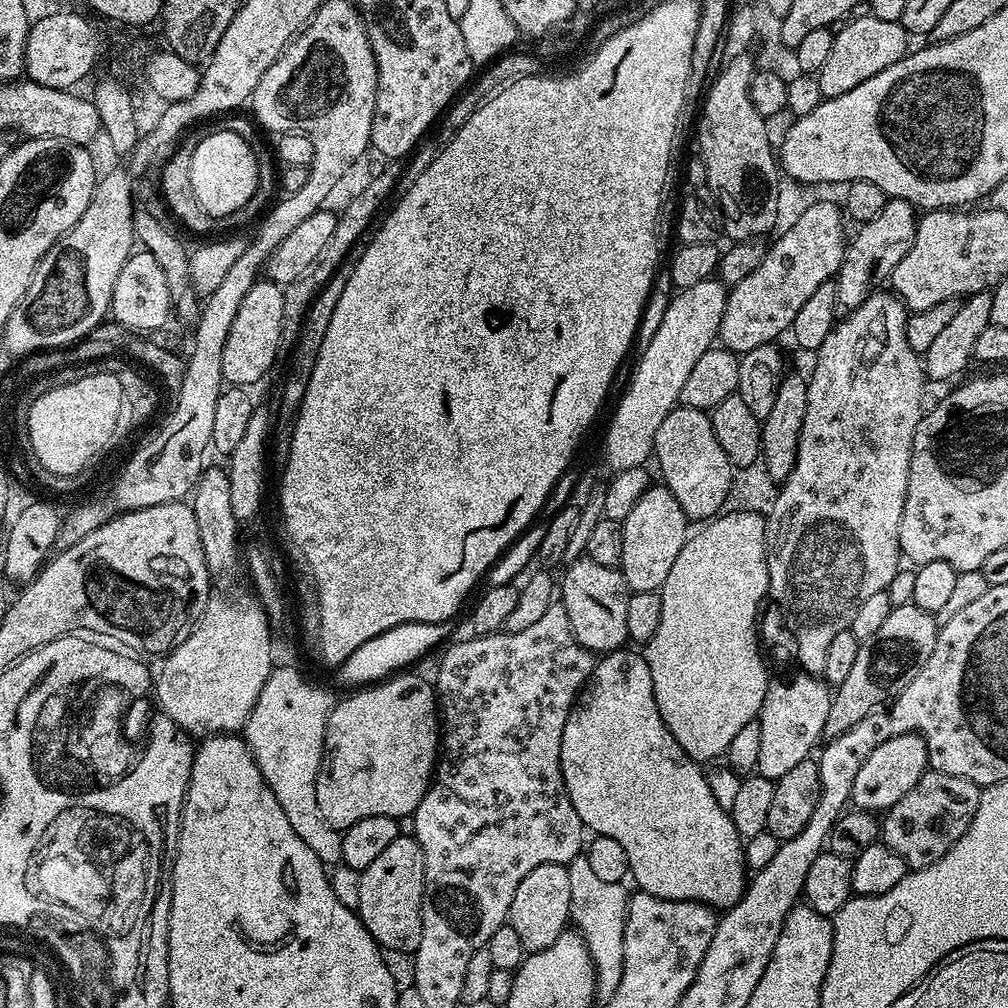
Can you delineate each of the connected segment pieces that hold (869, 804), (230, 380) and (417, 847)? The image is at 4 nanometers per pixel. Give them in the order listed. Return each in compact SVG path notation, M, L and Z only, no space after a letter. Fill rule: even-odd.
M915 732L898 734L898 738L882 742L882 746L878 746L878 750L871 752L870 758L862 762L862 770L858 770L854 778L851 803L861 812L887 813L927 771L929 766L926 742Z
M261 278L254 286L250 286L246 298L242 298L242 306L238 306L238 314L230 325L230 332L226 334L226 344L222 346L222 374L225 385L248 388L258 383L272 367L277 367L276 355L283 330L283 294L284 289L281 285Z
M401 834L360 873L358 915L381 949L412 954L422 942L423 897L424 851L415 835Z

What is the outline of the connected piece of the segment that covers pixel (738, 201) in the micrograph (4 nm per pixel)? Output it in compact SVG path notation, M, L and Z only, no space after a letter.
M737 54L724 65L726 66L717 74L716 81L707 85L706 95L702 100L702 111L698 116L698 155L704 159L706 166L707 191L716 199L716 207L720 210L723 235L728 235L732 242L748 242L753 238L767 237L767 232L775 226L776 219L780 216L782 172L778 167L777 153L774 151L774 140L772 144L771 138L768 137L769 121L762 114L758 114L758 110L754 110L754 102L750 102L748 87L754 71L751 58Z

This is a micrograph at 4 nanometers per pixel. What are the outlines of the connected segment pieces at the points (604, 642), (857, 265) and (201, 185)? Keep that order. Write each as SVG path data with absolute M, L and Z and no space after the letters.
M581 558L569 563L564 585L559 585L559 599L566 606L574 638L593 654L615 652L629 643L626 630L626 602L630 589L619 568L598 566L598 562Z
M890 198L886 206L882 206L882 214L878 214L878 218L870 218L870 222L855 229L856 237L847 241L844 257L834 277L836 306L841 313L847 314L862 306L862 302L866 302L866 298L883 285L880 283L891 277L894 266L902 262L906 250L912 245L917 219L918 212L913 204Z
M231 130L212 132L195 141L190 162L190 186L196 202L213 218L232 216L252 200L260 184L260 164L253 145Z

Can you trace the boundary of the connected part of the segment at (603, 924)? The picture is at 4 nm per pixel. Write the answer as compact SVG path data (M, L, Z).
M587 855L576 856L567 865L570 874L570 920L575 931L586 942L590 958L596 967L596 1000L607 1002L618 990L618 982L622 978L622 942L624 941L624 927L628 917L629 889L624 889L623 883L611 884L599 880L590 867Z

